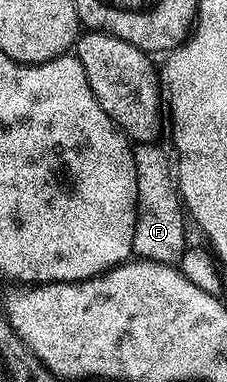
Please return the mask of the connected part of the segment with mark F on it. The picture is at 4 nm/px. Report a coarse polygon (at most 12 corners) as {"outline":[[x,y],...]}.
{"outline":[[137,144],[132,253],[177,264],[185,216],[172,161]]}

